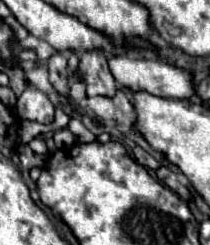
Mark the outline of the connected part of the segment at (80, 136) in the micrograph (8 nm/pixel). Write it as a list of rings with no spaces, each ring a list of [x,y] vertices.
[[[79,118],[70,119],[69,130],[77,138],[77,144],[90,143],[96,139],[92,133],[89,133],[89,131],[87,131]]]

